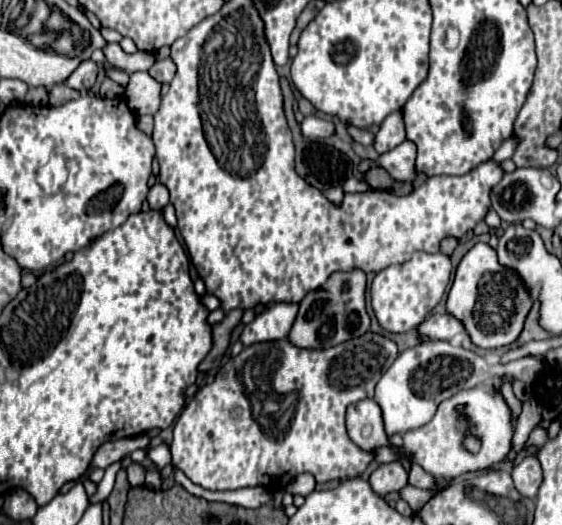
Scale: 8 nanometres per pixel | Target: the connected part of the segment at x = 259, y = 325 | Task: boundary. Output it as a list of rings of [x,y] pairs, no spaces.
[[[281,302],[281,306],[269,306],[267,312],[263,312],[251,324],[245,326],[241,334],[241,342],[245,346],[251,346],[255,342],[285,338],[295,322],[297,310],[299,304],[295,302]]]

